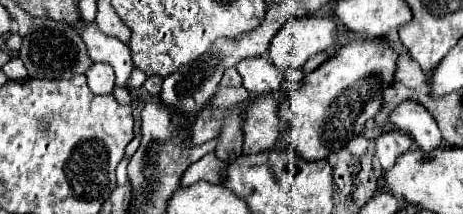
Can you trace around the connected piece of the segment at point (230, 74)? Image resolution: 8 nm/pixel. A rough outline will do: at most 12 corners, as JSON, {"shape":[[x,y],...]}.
{"shape":[[235,67],[225,69],[221,85],[239,87],[241,77]]}

